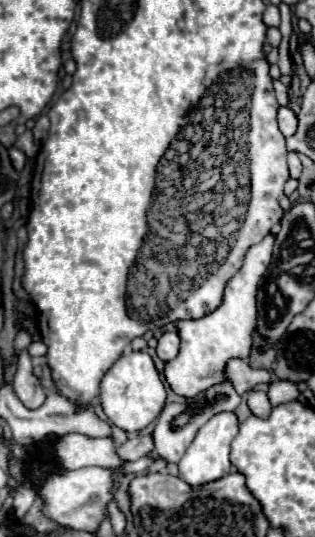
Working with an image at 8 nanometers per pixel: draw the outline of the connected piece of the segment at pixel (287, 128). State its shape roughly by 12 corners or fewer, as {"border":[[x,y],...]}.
{"border":[[278,110],[278,126],[286,138],[296,132],[296,114]]}

